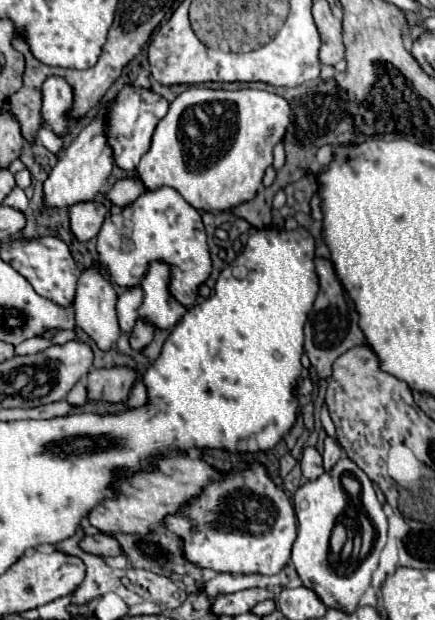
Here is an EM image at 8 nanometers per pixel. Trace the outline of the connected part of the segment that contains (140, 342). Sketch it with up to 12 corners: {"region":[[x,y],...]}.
{"region":[[137,321],[129,345],[133,351],[145,349],[153,339],[153,329]]}

